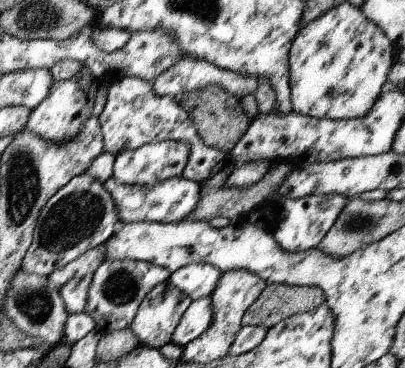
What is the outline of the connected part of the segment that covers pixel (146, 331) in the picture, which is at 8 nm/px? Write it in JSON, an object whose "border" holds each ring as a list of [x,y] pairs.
{"border":[[[168,281],[158,284],[140,303],[130,327],[140,344],[160,349],[171,341],[184,311],[192,303]]]}

